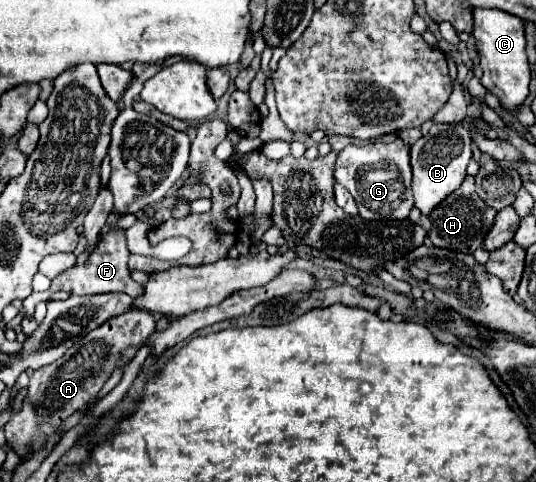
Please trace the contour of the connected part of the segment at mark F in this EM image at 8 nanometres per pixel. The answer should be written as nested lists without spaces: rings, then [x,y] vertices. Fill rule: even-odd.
[[[119,228],[119,230],[109,230],[101,242],[97,244],[95,252],[81,264],[81,266],[73,266],[69,270],[65,270],[63,274],[59,274],[51,288],[47,292],[33,292],[29,298],[23,300],[23,308],[21,308],[21,314],[23,318],[29,318],[33,316],[35,312],[35,306],[39,302],[49,302],[51,300],[51,294],[59,292],[59,290],[65,290],[69,294],[105,294],[105,292],[125,292],[129,294],[131,298],[137,298],[137,296],[143,296],[143,286],[137,284],[133,278],[131,278],[131,270],[127,266],[127,260],[129,260],[129,248],[127,248],[127,238],[125,238],[125,228]]]

